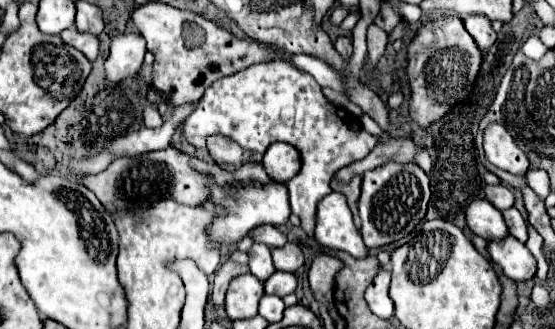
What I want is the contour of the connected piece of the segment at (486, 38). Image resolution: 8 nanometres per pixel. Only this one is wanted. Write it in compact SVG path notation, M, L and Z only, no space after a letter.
M466 16L464 18L466 30L472 34L472 38L478 42L480 50L490 48L496 42L496 32L492 30L492 22L486 16Z

